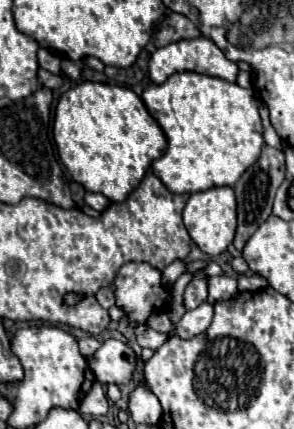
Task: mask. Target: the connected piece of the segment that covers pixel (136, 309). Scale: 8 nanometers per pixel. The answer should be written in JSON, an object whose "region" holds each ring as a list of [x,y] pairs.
{"region":[[[147,262],[121,266],[113,286],[117,306],[127,312],[129,322],[145,322],[151,312],[163,306],[167,296],[161,286],[161,272]]]}

